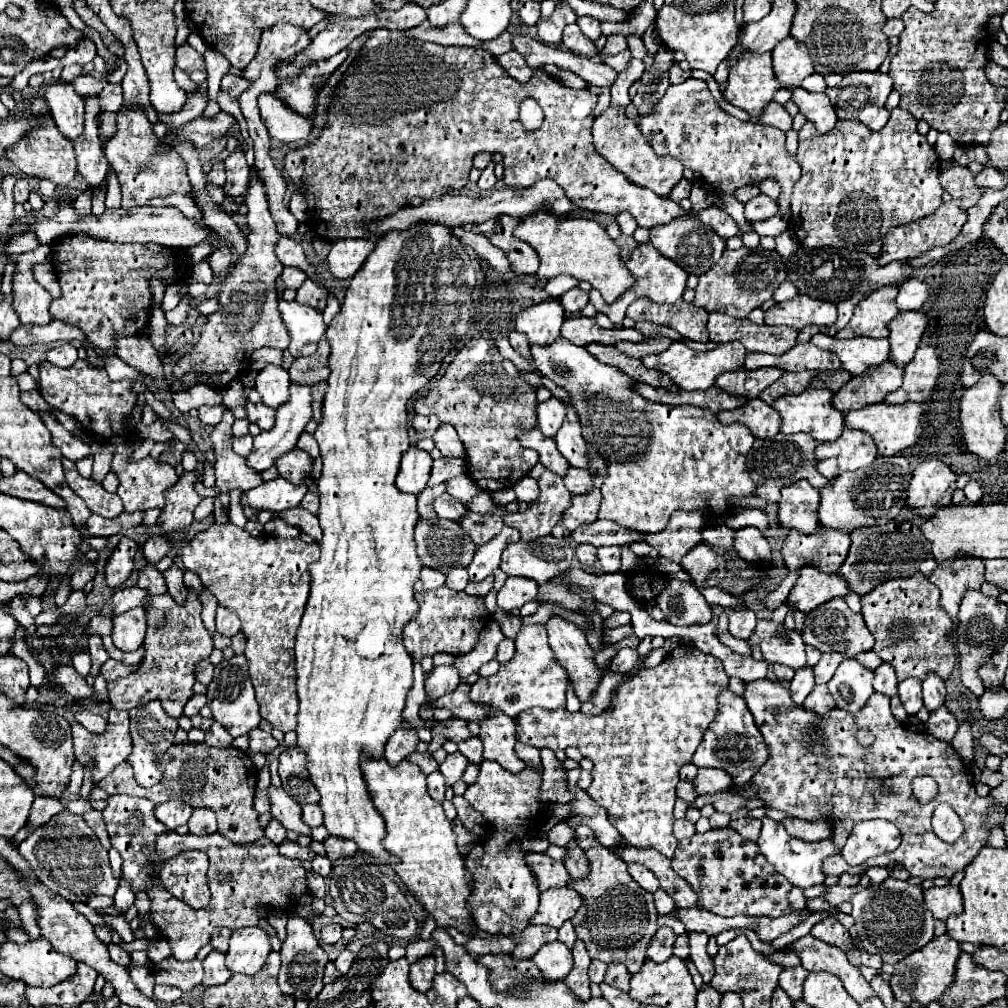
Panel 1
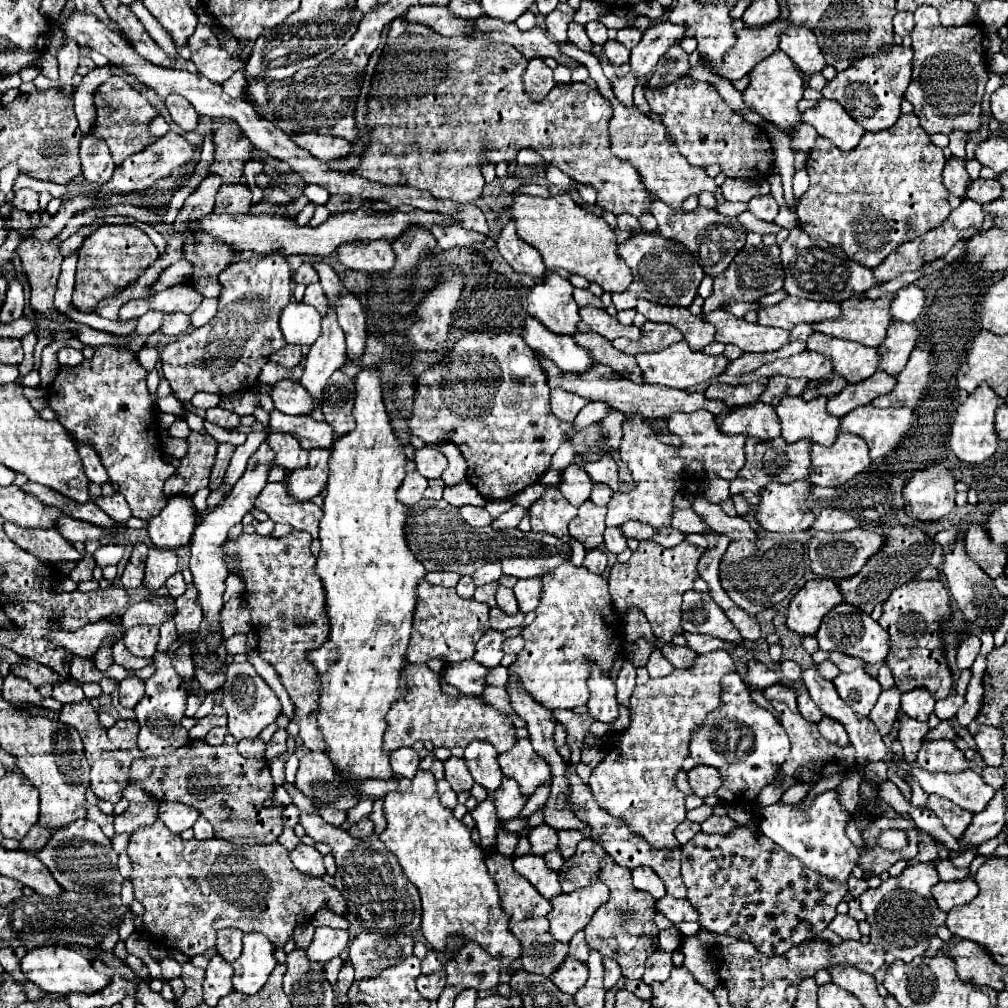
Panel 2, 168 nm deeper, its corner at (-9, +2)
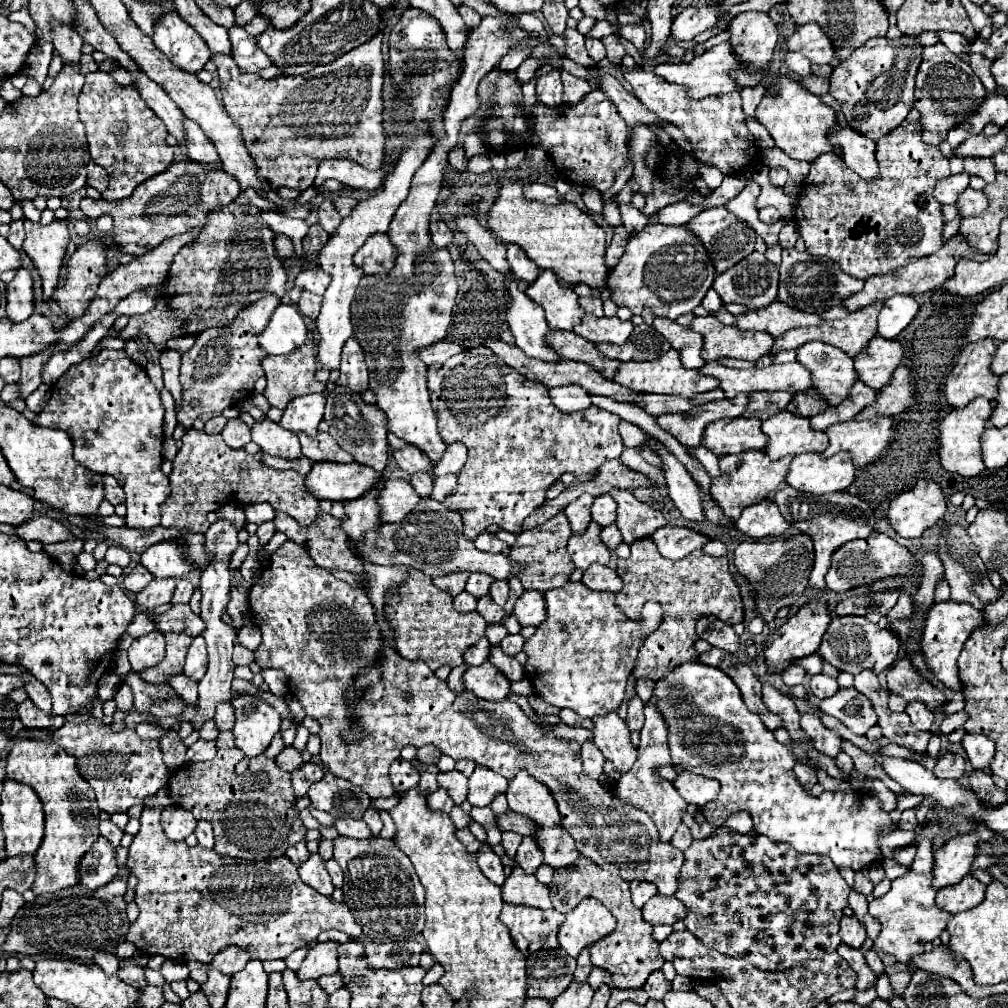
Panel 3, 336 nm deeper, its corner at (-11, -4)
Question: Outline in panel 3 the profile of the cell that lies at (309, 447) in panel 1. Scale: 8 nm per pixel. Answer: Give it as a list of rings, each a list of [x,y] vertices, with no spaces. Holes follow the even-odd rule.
[[[314,463],[306,487],[318,499],[348,501],[368,493],[380,479],[380,473],[360,463]]]

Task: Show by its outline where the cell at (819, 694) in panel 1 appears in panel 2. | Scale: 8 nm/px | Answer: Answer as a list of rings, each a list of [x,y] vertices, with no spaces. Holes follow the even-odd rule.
[[[822,717],[822,721],[818,723],[818,731],[824,739],[846,745],[848,743],[848,733],[846,729],[842,729],[842,725],[838,725],[838,721],[832,721],[832,717]]]

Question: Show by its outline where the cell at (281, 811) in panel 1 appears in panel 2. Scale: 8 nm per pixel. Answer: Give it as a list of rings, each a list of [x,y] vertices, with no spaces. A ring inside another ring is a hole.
[[[300,811],[300,825],[306,829],[314,841],[324,841],[332,845],[332,855],[336,859],[336,889],[342,893],[348,905],[348,913],[352,913],[366,929],[372,931],[392,931],[392,933],[406,933],[412,935],[420,929],[422,909],[420,909],[420,895],[418,889],[406,879],[402,867],[398,865],[396,857],[382,845],[382,841],[372,835],[368,839],[354,839],[344,829],[334,827],[314,813]]]

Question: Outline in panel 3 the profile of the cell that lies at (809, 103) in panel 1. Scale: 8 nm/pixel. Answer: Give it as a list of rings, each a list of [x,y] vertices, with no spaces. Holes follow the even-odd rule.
[[[836,125],[836,131],[830,133],[830,143],[840,145],[844,153],[844,163],[858,173],[862,179],[878,179],[878,163],[876,163],[876,143],[866,135],[850,127]]]

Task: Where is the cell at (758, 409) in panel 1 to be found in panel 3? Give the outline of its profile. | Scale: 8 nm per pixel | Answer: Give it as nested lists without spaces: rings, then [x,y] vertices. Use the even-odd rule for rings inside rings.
[[[718,419],[710,423],[702,435],[702,447],[710,449],[716,457],[748,449],[764,449],[766,443],[768,439],[760,429],[760,419]]]

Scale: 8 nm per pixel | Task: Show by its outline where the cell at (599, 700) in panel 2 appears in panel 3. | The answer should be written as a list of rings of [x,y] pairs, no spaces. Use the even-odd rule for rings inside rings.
[[[616,711],[594,717],[594,743],[618,773],[626,773],[636,761],[636,747],[630,743],[628,725]]]

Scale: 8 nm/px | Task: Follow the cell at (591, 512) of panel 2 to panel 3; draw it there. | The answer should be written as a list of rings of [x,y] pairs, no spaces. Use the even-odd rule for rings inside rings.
[[[590,523],[584,535],[572,535],[568,541],[568,557],[576,565],[576,569],[586,571],[592,563],[608,565],[610,553],[606,545],[600,541],[600,525]]]

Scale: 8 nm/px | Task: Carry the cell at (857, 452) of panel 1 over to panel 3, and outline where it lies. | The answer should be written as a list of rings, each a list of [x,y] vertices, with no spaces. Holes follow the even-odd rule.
[[[844,451],[830,459],[824,459],[820,453],[802,453],[792,459],[786,483],[804,493],[824,495],[848,489],[854,481],[854,473],[856,467]]]

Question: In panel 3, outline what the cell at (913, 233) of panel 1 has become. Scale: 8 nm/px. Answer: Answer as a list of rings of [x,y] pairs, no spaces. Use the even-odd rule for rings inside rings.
[[[956,235],[952,237],[940,251],[936,251],[934,255],[926,257],[926,259],[918,259],[918,261],[912,261],[908,263],[906,267],[900,267],[898,271],[894,273],[888,273],[888,275],[876,275],[872,279],[866,279],[864,281],[864,289],[850,295],[848,299],[844,299],[844,307],[846,311],[858,311],[860,307],[866,307],[874,301],[886,301],[894,295],[914,295],[914,293],[926,293],[926,291],[932,291],[936,289],[938,285],[942,285],[944,281],[948,281],[952,275],[954,275],[954,267],[960,259],[974,259],[974,261],[984,261],[984,257],[990,257],[990,255],[982,255],[982,253],[976,253],[968,247],[968,243],[964,241],[964,237]]]

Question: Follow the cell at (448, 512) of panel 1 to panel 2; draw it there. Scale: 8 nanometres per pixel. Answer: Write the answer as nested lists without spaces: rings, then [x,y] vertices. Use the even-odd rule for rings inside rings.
[[[462,505],[458,507],[462,519],[472,525],[472,527],[486,527],[492,523],[492,517],[488,515],[488,511],[484,507],[476,507],[476,505]]]

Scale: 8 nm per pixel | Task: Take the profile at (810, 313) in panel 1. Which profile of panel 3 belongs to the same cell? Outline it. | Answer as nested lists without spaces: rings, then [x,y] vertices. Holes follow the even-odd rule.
[[[774,301],[762,309],[738,315],[734,323],[738,329],[744,329],[744,331],[764,331],[764,333],[770,333],[772,337],[780,337],[792,327],[820,325],[822,319],[816,313],[796,311],[780,301]]]

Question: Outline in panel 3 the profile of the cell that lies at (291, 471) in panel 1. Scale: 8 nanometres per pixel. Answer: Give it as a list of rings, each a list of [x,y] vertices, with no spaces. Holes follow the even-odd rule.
[[[268,417],[252,425],[252,441],[258,443],[264,453],[274,457],[296,459],[302,455],[298,435],[288,429],[282,429],[278,423],[270,421]]]

